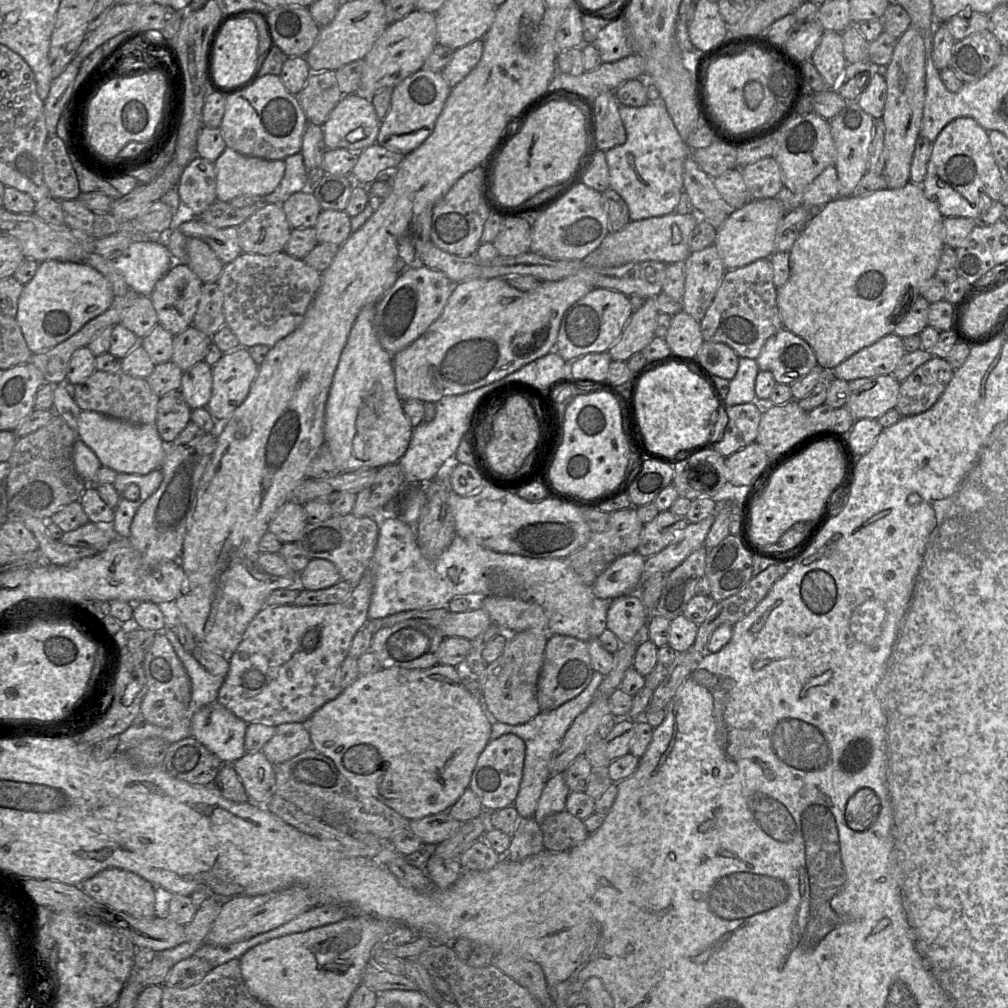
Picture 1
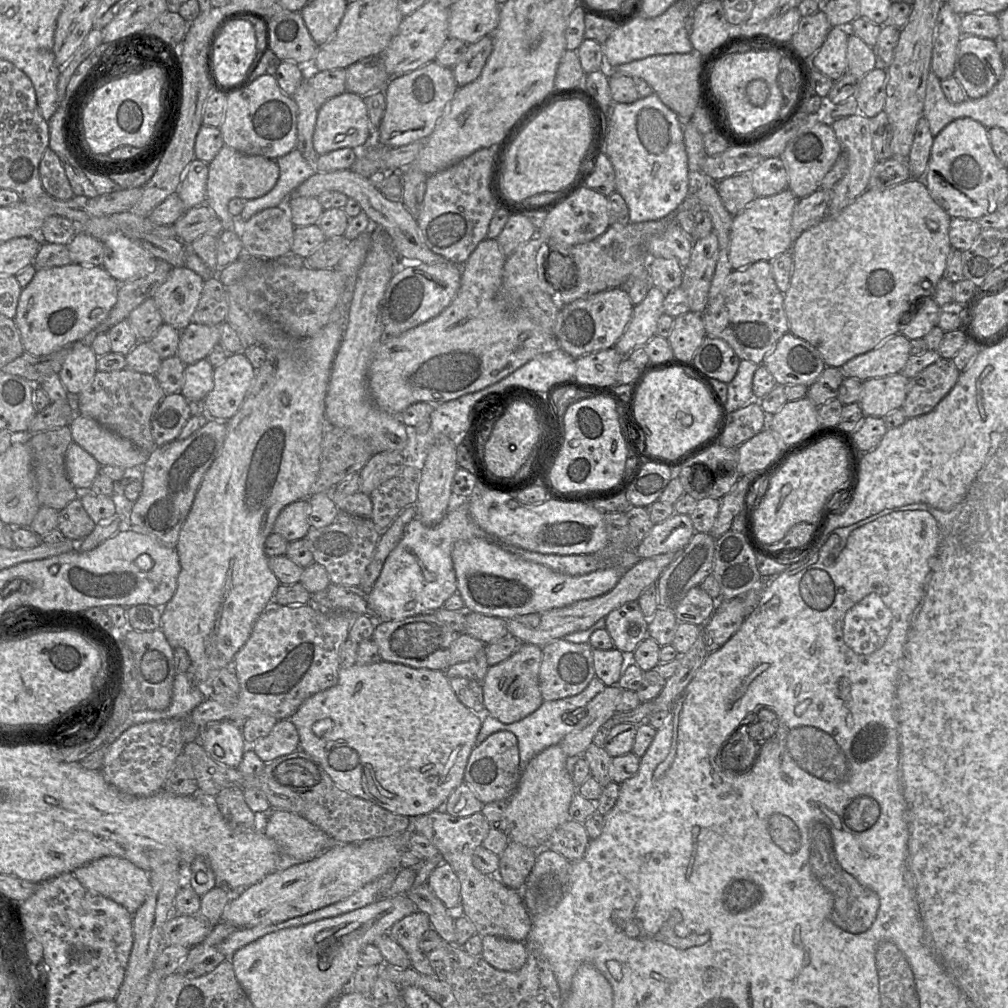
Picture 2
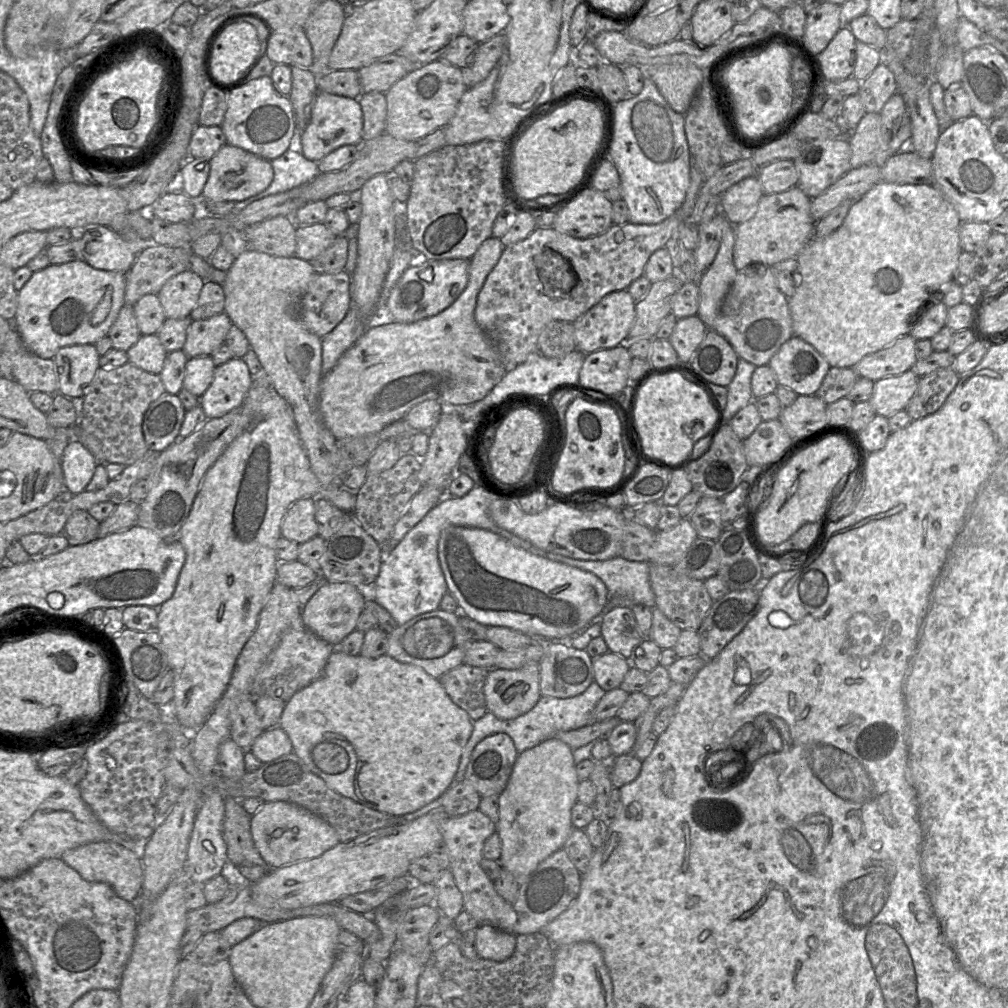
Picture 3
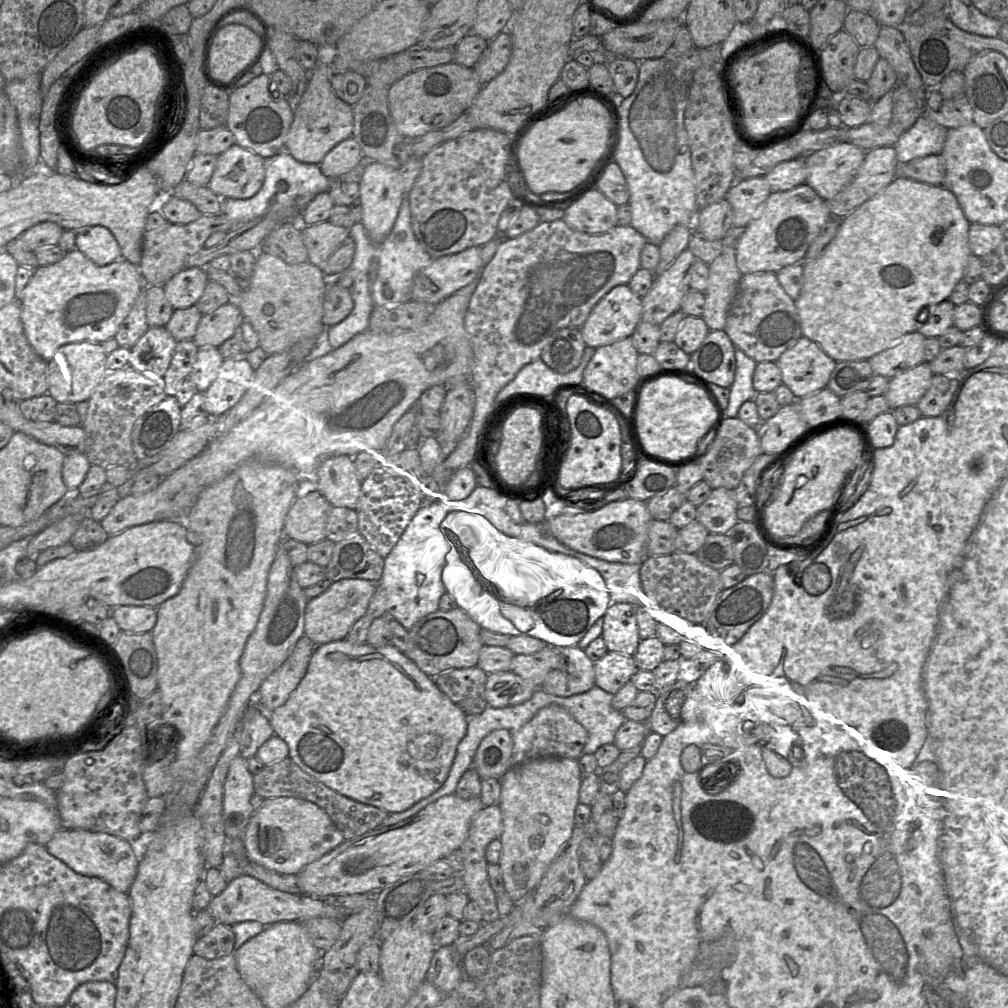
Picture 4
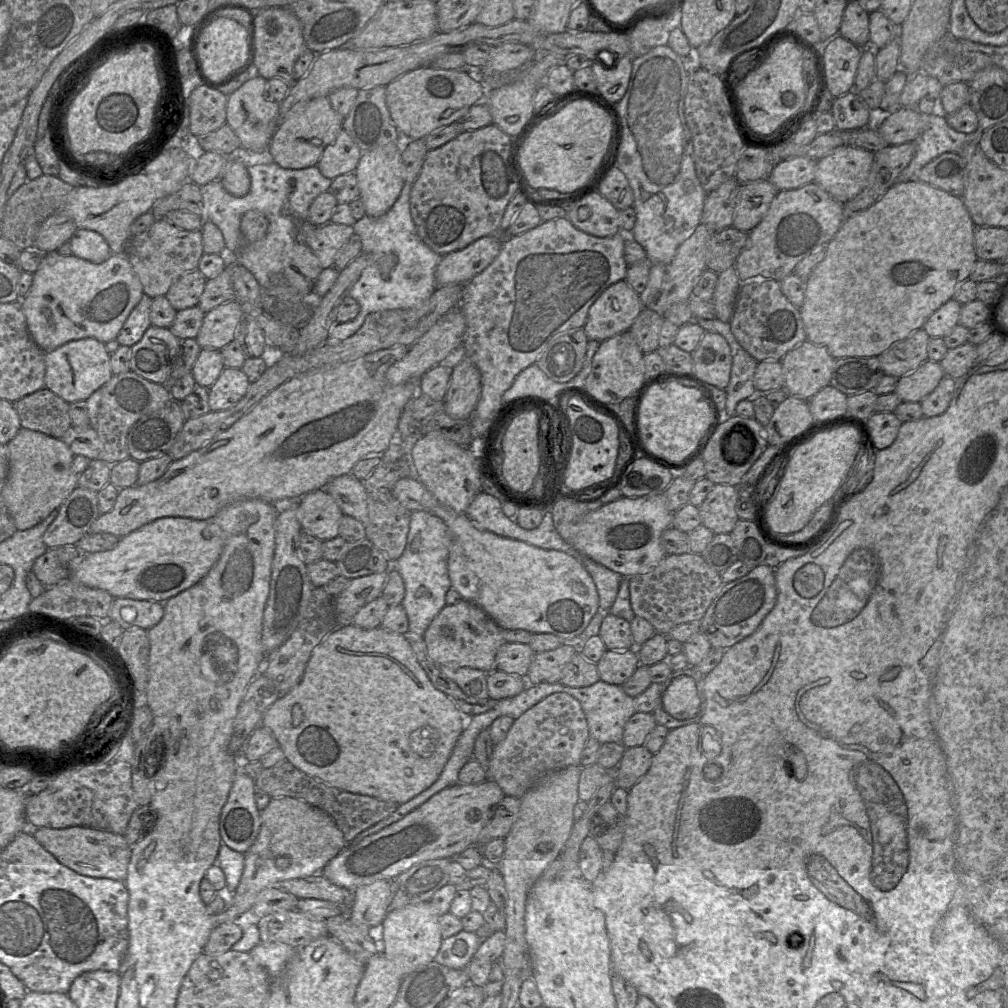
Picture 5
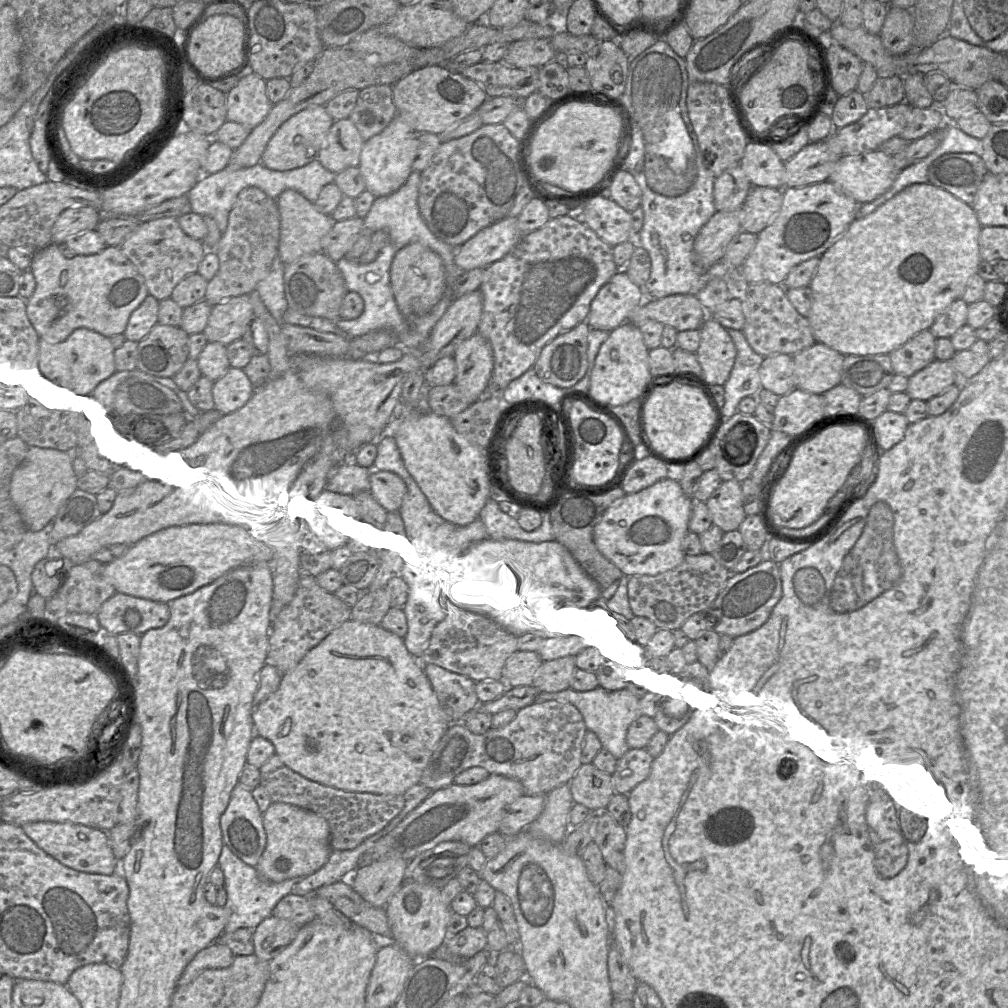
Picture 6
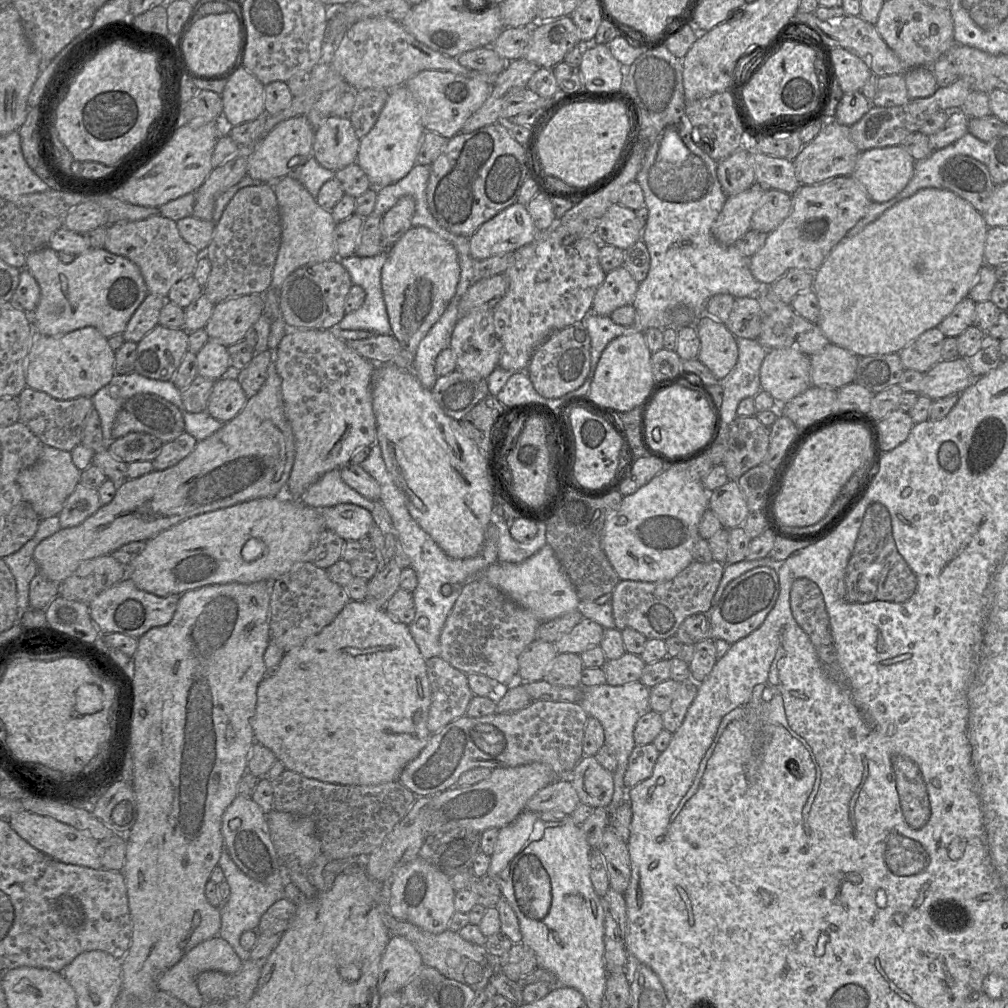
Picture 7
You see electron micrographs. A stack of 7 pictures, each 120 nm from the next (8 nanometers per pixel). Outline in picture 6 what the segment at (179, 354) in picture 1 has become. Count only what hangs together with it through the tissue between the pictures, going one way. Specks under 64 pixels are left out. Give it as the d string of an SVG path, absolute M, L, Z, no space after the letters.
M251 295L226 299L212 306L203 334L208 343L227 347L242 338L253 317Z

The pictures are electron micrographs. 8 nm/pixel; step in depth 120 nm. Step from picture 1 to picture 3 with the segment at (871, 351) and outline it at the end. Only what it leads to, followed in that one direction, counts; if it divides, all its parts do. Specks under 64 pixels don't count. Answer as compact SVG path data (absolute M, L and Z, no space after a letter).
M907 334L883 349L868 354L853 368L859 377L875 382L912 369L917 361L916 339Z

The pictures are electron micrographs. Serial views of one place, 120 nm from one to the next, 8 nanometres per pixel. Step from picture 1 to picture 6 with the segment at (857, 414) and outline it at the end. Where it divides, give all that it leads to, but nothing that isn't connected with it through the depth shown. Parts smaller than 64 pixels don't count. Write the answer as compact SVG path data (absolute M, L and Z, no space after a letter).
M937 359L908 379L906 393L911 400L922 401L929 401L958 383L952 363Z

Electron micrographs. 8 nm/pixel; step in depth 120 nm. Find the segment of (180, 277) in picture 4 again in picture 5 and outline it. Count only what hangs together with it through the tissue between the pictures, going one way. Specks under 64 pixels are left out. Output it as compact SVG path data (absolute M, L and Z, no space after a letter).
M199 269L193 270L176 280L165 297L176 311L198 306L206 281Z

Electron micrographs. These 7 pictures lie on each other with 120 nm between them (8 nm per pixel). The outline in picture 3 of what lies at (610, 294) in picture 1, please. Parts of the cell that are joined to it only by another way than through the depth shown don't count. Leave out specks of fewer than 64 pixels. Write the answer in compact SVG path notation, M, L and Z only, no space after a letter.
M627 290L613 291L605 295L597 304L572 323L576 349L588 354L600 349L626 344L635 320L635 304L636 301Z

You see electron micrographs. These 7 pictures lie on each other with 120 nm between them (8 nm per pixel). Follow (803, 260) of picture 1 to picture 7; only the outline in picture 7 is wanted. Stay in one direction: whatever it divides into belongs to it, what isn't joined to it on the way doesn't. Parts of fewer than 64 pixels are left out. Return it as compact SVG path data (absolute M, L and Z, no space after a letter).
M927 187L914 195L884 209L884 213L868 224L853 237L843 237L831 250L822 265L813 275L812 289L819 302L817 325L832 344L846 349L858 357L867 357L900 352L922 333L937 326L952 312L954 307L965 297L976 281L980 268L985 264L985 245L988 225L983 214L969 201L946 188Z

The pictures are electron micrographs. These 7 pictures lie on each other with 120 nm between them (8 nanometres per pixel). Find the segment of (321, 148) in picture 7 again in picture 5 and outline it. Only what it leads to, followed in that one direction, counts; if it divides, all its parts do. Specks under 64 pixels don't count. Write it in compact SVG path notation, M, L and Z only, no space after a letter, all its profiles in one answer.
M342 129L337 138L324 149L317 167L325 177L333 180L339 175L354 172L361 155L361 149Z

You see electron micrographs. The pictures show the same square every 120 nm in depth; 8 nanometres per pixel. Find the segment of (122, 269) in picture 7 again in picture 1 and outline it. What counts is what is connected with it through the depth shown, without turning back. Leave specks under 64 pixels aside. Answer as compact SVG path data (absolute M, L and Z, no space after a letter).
M45 261L38 264L35 276L24 285L15 320L31 353L42 353L67 340L87 322L105 312L114 297L109 281L92 266L82 262Z

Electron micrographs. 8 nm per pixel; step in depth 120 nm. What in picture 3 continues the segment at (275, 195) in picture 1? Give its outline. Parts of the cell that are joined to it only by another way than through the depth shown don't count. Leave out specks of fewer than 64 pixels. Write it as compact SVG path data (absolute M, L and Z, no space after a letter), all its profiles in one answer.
M298 145L291 146L285 153L270 162L274 172L270 185L255 196L235 202L233 211L240 211L267 196L303 186L320 173L318 162L307 159L299 150Z

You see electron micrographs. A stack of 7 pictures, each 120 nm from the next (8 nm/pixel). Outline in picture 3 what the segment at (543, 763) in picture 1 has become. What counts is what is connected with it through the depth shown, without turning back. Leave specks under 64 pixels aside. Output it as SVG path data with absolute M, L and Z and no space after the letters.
M593 681L583 693L574 697L556 698L542 695L537 704L530 711L511 720L501 720L487 711L482 718L473 721L472 735L462 751L457 772L449 788L456 786L465 779L466 769L472 753L478 743L486 737L497 733L506 733L513 740L518 754L521 754L544 741L556 738L556 734L559 732L576 730L583 726L596 723L593 722L593 711L599 700L601 700L605 694L606 691Z

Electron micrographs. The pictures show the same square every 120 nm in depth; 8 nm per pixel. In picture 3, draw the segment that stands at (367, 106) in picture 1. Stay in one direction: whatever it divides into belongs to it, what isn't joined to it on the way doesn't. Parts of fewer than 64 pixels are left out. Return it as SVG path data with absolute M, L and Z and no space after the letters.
M318 91L311 118L306 128L298 133L298 148L309 160L319 162L323 157L343 145L360 145L363 113L358 99Z

